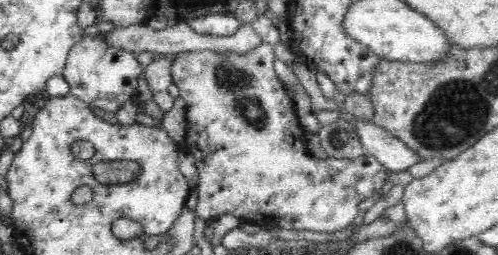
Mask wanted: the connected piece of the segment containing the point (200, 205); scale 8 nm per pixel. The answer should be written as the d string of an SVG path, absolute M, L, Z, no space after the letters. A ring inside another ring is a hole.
M262 42L254 49L247 50L243 54L233 50L188 50L175 54L163 54L151 51L143 51L138 54L139 62L147 68L154 64L155 61L168 61L169 73L172 76L172 83L180 89L180 96L187 104L186 111L186 134L184 136L184 150L194 157L194 164L197 172L199 172L199 183L196 185L198 190L198 202L196 206L196 215L204 220L215 219L219 215L227 215L232 213L235 217L242 221L262 224L265 229L270 227L279 227L285 229L307 229L311 231L319 231L321 233L337 233L337 231L345 231L353 225L353 221L362 214L359 211L359 203L372 195L378 196L380 188L385 184L384 167L380 165L379 160L371 154L363 154L358 158L335 159L328 157L326 159L315 158L312 156L306 146L306 131L301 127L297 114L295 114L292 97L287 91L285 84L279 80L277 71L275 70L275 54L274 45Z

